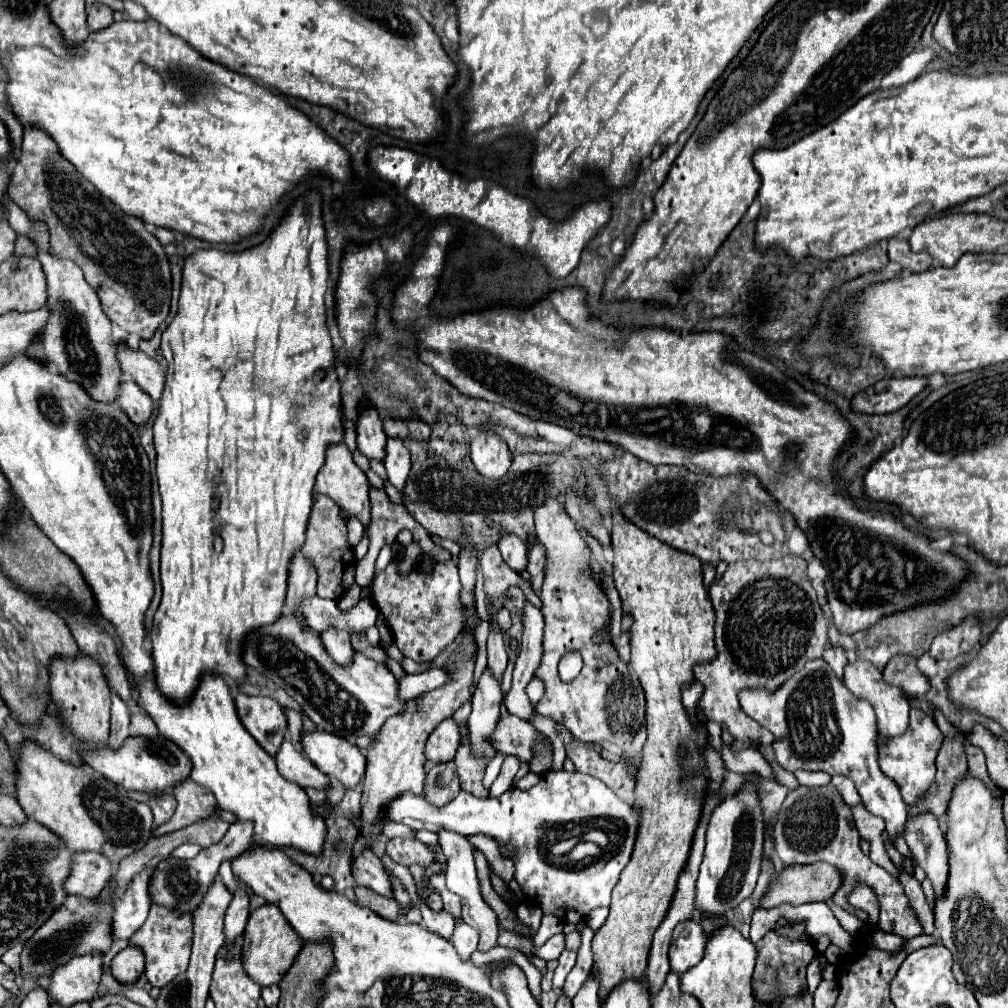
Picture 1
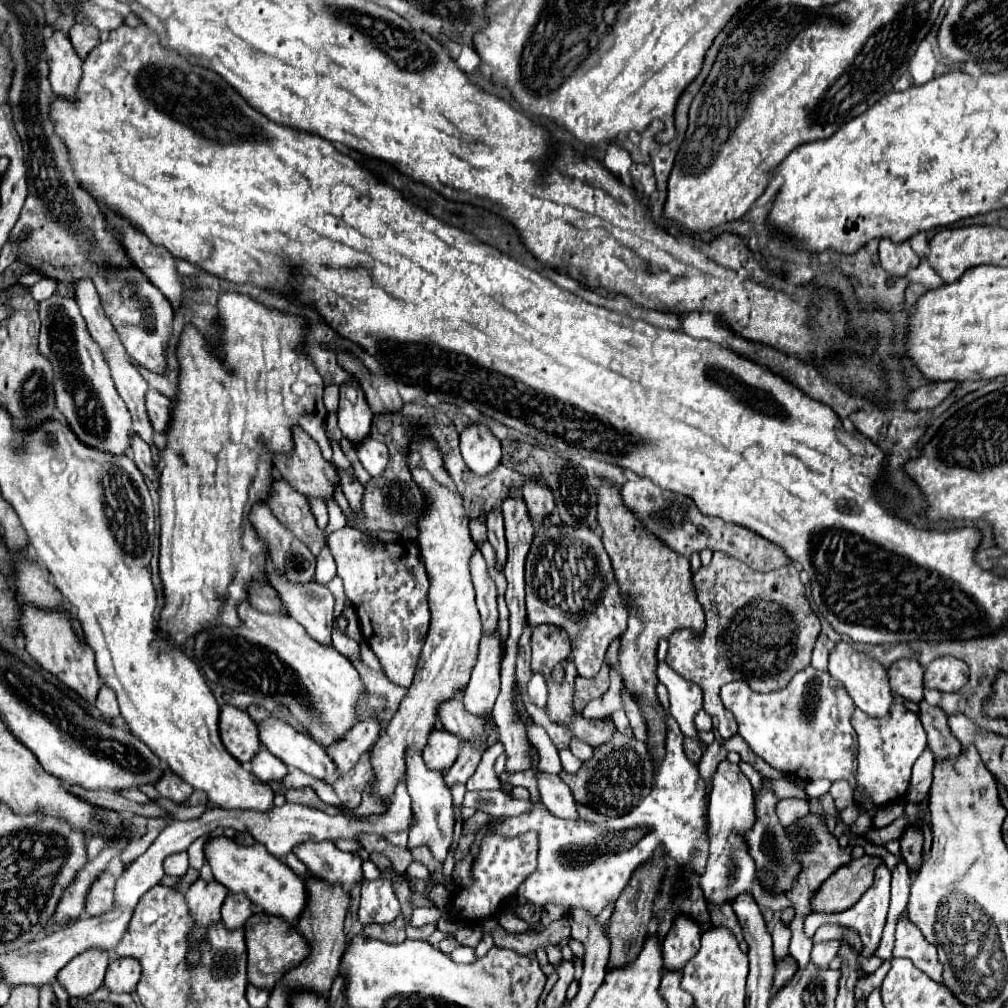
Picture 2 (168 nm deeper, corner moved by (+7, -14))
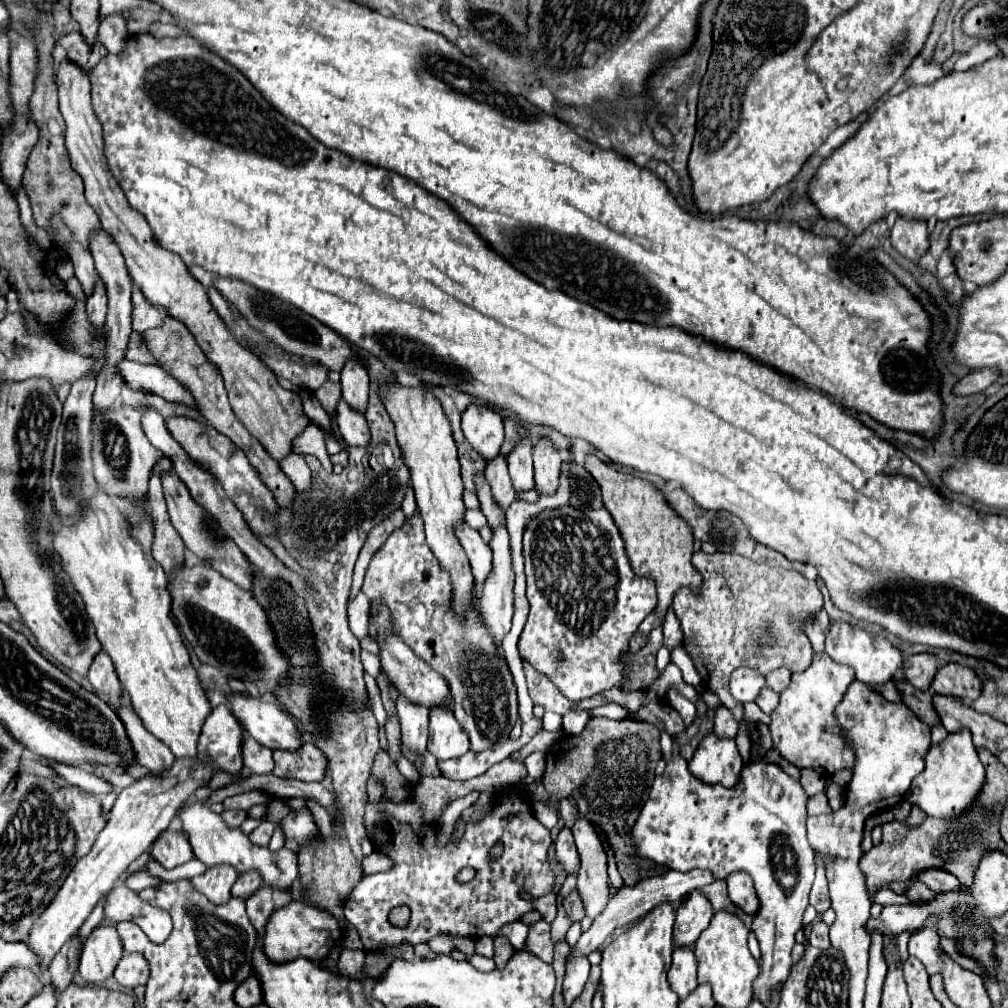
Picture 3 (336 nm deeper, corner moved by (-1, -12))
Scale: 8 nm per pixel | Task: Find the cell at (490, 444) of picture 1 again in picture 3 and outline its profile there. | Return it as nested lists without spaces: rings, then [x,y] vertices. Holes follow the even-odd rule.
[[[470,404],[462,414],[462,432],[468,444],[484,458],[492,460],[504,444],[504,424],[496,410]]]

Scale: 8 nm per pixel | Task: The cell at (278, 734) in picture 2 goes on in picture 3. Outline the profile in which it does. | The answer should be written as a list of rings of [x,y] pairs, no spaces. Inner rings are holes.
[[[230,694],[230,708],[242,722],[244,730],[254,736],[262,746],[272,750],[298,750],[302,746],[302,734],[276,704],[266,704],[260,698],[246,694]]]

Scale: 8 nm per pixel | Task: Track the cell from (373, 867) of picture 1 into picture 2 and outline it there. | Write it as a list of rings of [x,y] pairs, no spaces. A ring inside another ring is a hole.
[[[302,842],[302,846],[294,846],[294,854],[314,876],[342,884],[346,892],[362,878],[362,860],[350,852],[338,850],[332,842]]]

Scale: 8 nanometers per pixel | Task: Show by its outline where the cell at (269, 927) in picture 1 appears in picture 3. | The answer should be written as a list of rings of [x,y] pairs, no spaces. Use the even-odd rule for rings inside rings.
[[[290,902],[284,908],[278,908],[272,912],[264,926],[264,944],[262,950],[266,958],[274,964],[292,962],[296,958],[310,958],[310,960],[322,960],[326,952],[330,952],[330,944],[338,938],[338,924],[334,924],[332,916],[326,916],[318,908],[310,908],[310,904],[302,902]]]

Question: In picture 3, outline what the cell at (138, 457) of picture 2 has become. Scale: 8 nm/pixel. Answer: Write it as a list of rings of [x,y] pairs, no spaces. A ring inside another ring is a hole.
[[[172,470],[162,472],[162,488],[164,488],[164,496],[166,496],[170,520],[172,520],[174,528],[176,528],[176,532],[182,536],[186,548],[190,548],[204,562],[212,564],[212,568],[216,568],[224,578],[232,580],[234,584],[238,584],[240,588],[244,588],[244,590],[250,592],[254,588],[254,566],[248,562],[248,558],[244,556],[244,552],[230,538],[216,540],[216,538],[212,538],[206,532],[206,528],[204,528],[204,524],[206,524],[206,512],[204,512],[204,508],[200,504],[194,504],[194,498],[190,496],[186,484],[182,480],[178,480],[178,476]]]

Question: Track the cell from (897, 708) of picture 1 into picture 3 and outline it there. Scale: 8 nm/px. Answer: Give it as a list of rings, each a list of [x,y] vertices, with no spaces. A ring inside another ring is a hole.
[[[832,622],[830,632],[826,634],[826,654],[838,662],[838,664],[846,664],[856,672],[856,678],[860,682],[864,682],[866,686],[870,686],[872,690],[876,686],[882,686],[886,682],[892,680],[894,672],[900,668],[902,664],[902,654],[896,646],[892,646],[888,640],[884,640],[882,636],[872,636],[870,632],[862,630],[862,628],[852,628],[846,622]]]

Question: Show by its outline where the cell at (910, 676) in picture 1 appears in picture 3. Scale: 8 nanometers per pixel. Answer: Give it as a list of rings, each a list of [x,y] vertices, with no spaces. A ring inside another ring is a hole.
[[[914,654],[904,660],[904,676],[918,690],[928,690],[936,674],[936,658],[932,654]]]

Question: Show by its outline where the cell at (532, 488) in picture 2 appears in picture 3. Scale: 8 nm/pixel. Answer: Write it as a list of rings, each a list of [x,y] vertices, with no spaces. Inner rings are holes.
[[[540,440],[534,446],[534,480],[540,494],[554,494],[558,490],[562,456],[548,440]]]

